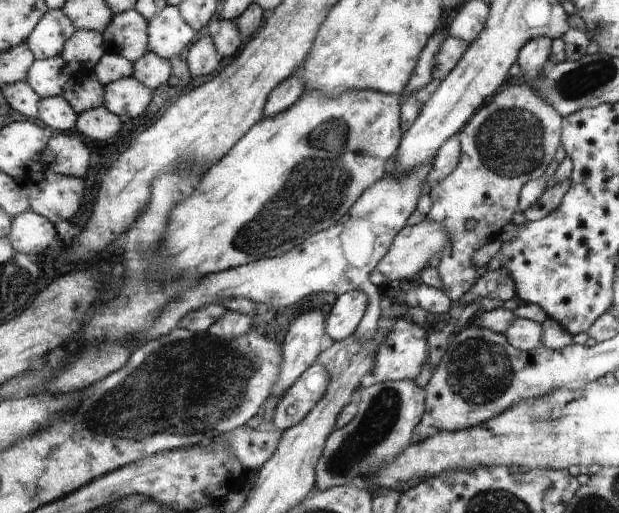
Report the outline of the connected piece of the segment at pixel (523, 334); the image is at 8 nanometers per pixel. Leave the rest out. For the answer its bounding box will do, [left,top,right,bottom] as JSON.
[504,317,544,352]

